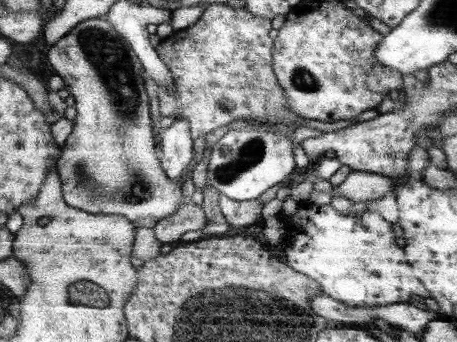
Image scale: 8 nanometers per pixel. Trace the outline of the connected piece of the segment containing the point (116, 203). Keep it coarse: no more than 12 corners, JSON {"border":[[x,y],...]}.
{"border":[[111,21],[51,47],[75,99],[67,205],[157,227],[185,201]]}

